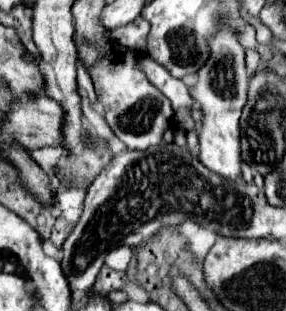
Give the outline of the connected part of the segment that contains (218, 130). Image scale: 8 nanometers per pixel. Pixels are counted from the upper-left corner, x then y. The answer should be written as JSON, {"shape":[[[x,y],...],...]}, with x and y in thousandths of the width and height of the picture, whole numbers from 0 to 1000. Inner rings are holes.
{"shape":[[[776,96],[734,129],[741,180],[734,193],[692,225],[692,264],[671,283],[671,315],[706,334],[713,399],[699,424],[699,521],[783,566],[790,579],[832,579],[846,566],[839,527],[839,367],[860,334],[867,302],[867,244],[853,206],[853,161],[832,154],[832,129],[811,103]]]}

